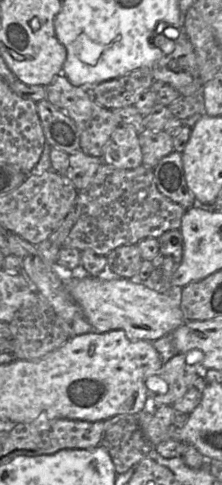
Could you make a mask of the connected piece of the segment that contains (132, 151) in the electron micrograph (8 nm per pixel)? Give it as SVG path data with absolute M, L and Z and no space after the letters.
M117 127L105 145L102 160L116 169L129 170L142 165L137 131L133 127Z

